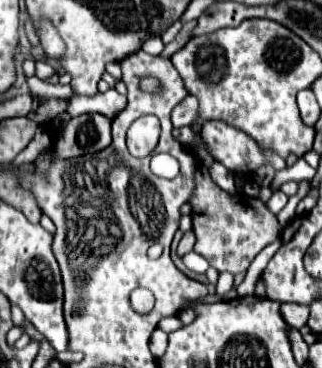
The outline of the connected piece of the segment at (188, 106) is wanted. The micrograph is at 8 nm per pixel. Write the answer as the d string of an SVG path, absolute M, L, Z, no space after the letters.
M183 98L172 110L171 121L175 128L191 126L197 120L197 100L195 98Z

